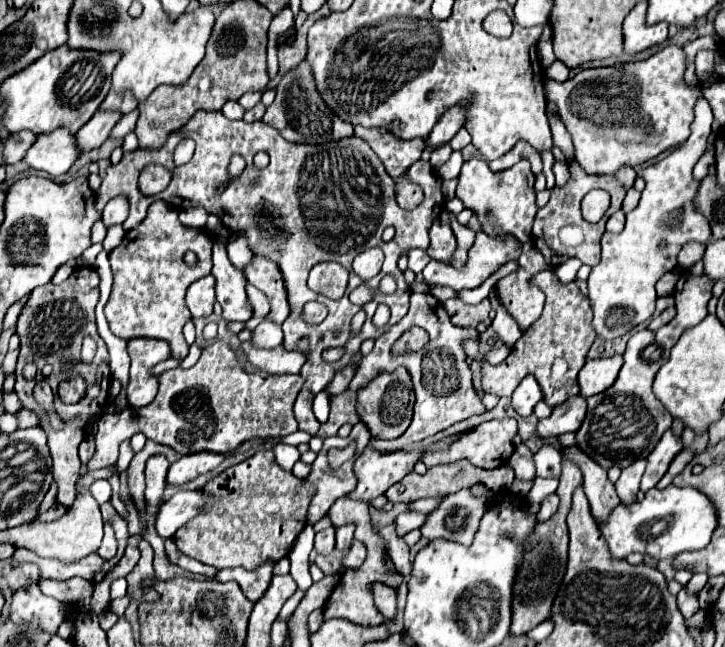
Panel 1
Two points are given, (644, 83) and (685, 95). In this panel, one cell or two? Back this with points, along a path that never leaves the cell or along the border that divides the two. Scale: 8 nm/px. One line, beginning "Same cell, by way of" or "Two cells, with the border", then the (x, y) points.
Same cell, by way of (663, 86)

